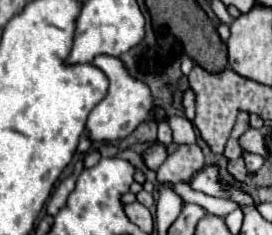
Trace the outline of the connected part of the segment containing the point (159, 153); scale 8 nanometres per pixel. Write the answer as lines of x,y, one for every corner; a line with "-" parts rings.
155,142
141,156
143,156
143,164
147,170
157,170
163,164
163,160
167,158
167,148
163,144

